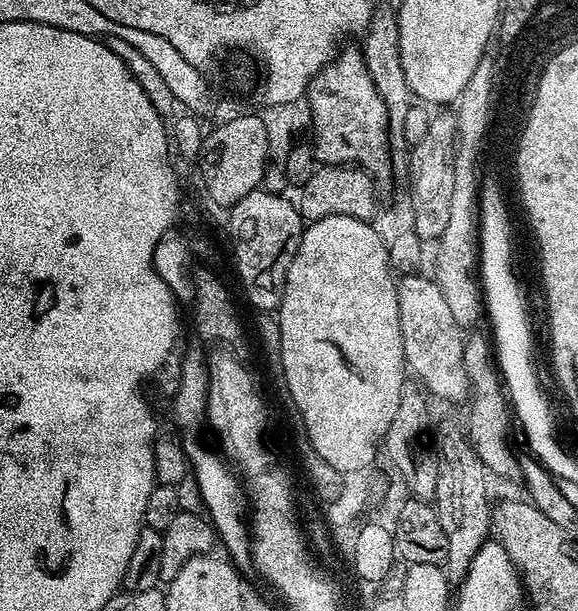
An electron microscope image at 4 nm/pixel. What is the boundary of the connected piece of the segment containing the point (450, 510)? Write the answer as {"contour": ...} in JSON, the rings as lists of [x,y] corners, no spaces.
{"contour":[[[478,462],[477,464],[459,464],[459,468],[443,468],[443,492],[436,492],[433,504],[437,509],[439,514],[439,521],[441,522],[441,530],[445,530],[445,534],[449,538],[449,554],[447,555],[445,561],[445,571],[447,574],[448,580],[452,582],[458,582],[463,579],[463,575],[469,570],[469,562],[473,562],[473,558],[477,558],[477,550],[481,550],[481,546],[487,543],[489,539],[489,533],[492,531],[493,525],[491,523],[491,514],[493,511],[492,501],[487,501],[487,496],[483,491],[487,488],[487,481],[489,480],[489,473],[486,469],[479,472],[479,465],[482,462]]]}

